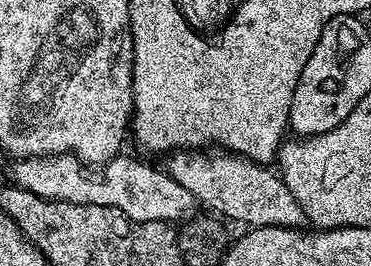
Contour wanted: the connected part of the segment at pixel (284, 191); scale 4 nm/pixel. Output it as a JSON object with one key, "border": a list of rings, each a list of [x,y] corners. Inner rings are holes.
{"border":[[[204,151],[173,152],[167,158],[167,161],[169,161],[168,165],[166,165],[166,172],[178,183],[182,183],[182,187],[186,187],[186,191],[190,191],[201,206],[209,205],[213,209],[209,209],[213,214],[219,215],[224,219],[229,217],[232,221],[241,221],[244,227],[277,225],[287,229],[302,229],[309,224],[309,219],[302,207],[302,203],[298,203],[298,199],[294,199],[290,187],[284,182],[283,176],[279,172],[273,171],[271,173],[268,170],[271,168],[255,161],[249,161],[246,157],[233,155],[228,151],[212,152],[216,153],[204,154]]]}

